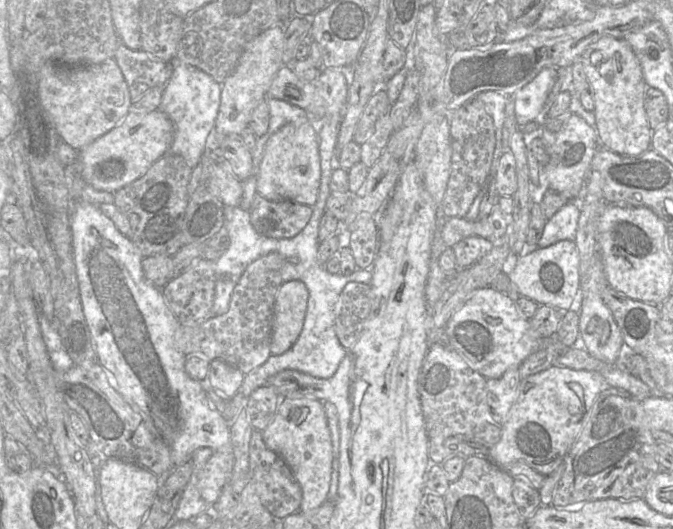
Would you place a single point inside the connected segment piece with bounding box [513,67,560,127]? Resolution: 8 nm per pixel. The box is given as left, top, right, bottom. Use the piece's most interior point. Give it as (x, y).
(529, 101)

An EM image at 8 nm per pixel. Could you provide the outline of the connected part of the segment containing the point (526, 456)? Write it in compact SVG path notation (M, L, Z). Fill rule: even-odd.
M552 364L549 368L520 380L518 397L500 427L500 440L490 447L490 459L503 469L521 461L539 474L548 476L562 464L581 431L587 413L606 386L603 376L597 371L575 370L558 364ZM570 382L577 382L582 386L582 400L569 387Z

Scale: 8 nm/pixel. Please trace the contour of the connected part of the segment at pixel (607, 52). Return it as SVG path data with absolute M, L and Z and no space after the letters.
M601 37L581 56L588 83L593 89L595 128L601 147L621 156L638 156L651 149L652 133L646 111L647 85L640 63L625 39Z

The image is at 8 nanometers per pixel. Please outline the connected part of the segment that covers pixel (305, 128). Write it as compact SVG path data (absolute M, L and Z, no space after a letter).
M314 120L288 123L268 139L256 184L260 196L270 201L291 200L312 207L317 200L320 179L319 139Z

